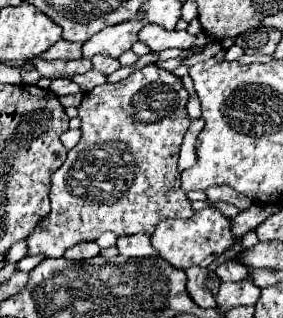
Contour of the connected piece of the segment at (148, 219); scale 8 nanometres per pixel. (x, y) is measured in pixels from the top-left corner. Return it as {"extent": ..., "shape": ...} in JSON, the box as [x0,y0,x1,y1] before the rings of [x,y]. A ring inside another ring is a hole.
{"extent":[27,64,195,258],"shape":[[[149,64],[141,70],[135,70],[129,78],[103,84],[85,94],[79,104],[81,118],[81,140],[75,148],[69,150],[67,160],[59,170],[51,174],[51,212],[43,218],[37,228],[27,238],[29,254],[45,254],[49,258],[59,258],[63,252],[77,242],[97,240],[103,232],[113,232],[115,236],[131,236],[137,232],[153,234],[155,226],[167,218],[191,218],[195,212],[191,200],[181,190],[181,174],[177,168],[179,148],[183,136],[191,124],[187,116],[187,90],[181,80],[167,70]],[[149,112],[159,112],[157,118],[149,118]]]}

